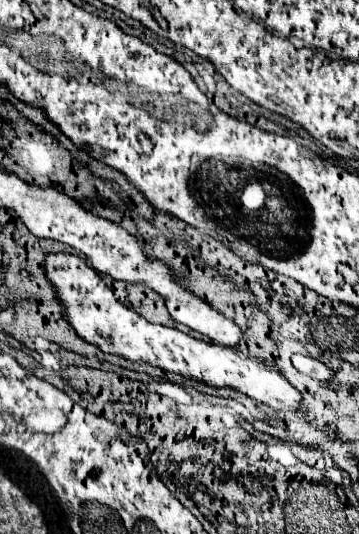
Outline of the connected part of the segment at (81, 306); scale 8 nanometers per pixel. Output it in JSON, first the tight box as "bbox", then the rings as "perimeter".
{"bbox":[47,252,301,410],"perimeter":[[[61,252],[47,254],[47,278],[55,284],[61,304],[65,306],[65,320],[83,340],[99,346],[99,350],[137,362],[149,362],[161,370],[177,372],[181,376],[193,376],[211,386],[231,386],[277,410],[301,410],[299,392],[273,366],[245,358],[233,348],[195,340],[175,328],[143,320],[137,312],[129,310],[113,296],[113,292],[85,260]]]}

